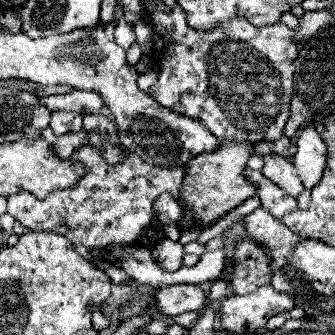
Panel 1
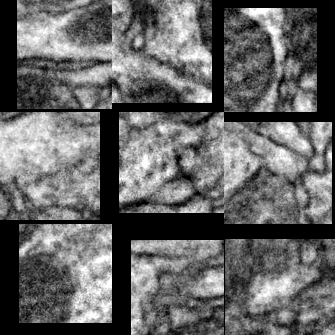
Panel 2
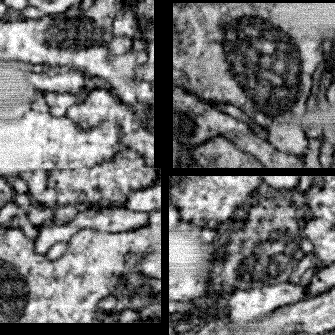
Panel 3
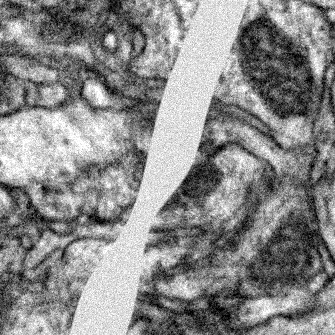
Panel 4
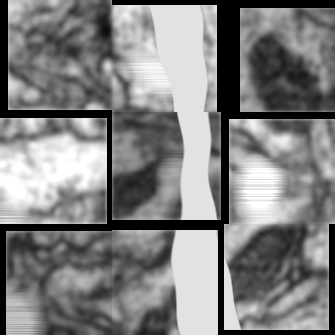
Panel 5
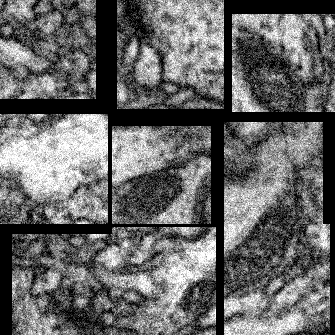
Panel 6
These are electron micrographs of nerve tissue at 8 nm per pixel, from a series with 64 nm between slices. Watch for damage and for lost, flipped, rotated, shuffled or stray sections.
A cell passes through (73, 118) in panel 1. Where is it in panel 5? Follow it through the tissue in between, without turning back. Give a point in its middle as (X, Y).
(32, 124)

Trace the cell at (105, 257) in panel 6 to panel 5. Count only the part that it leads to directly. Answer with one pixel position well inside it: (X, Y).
(83, 283)

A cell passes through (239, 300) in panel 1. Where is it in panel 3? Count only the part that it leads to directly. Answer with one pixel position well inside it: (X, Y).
(245, 306)

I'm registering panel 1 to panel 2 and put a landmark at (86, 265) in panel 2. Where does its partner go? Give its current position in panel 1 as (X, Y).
(38, 300)

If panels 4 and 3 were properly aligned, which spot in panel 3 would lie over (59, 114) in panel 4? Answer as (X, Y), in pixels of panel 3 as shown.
(64, 121)

